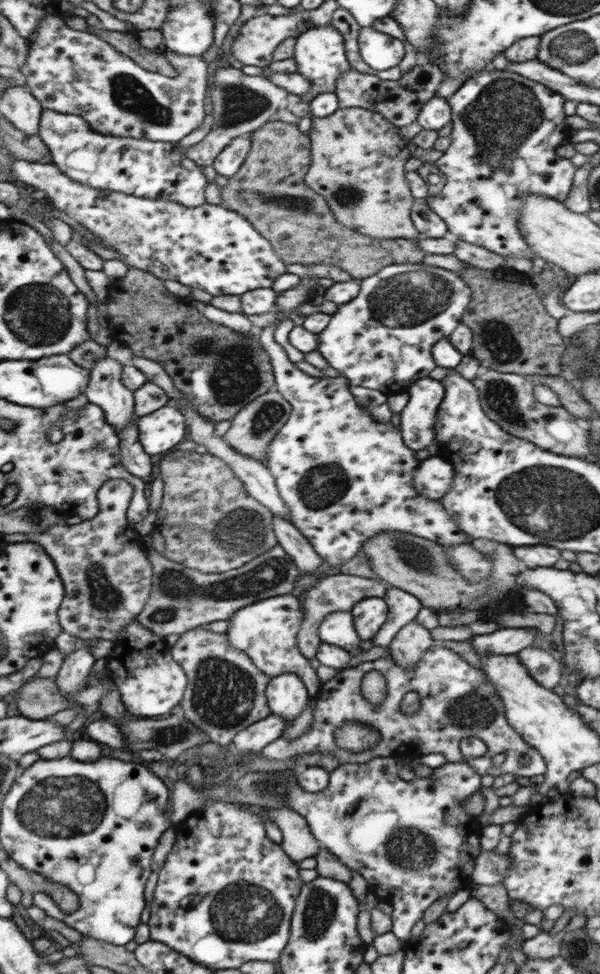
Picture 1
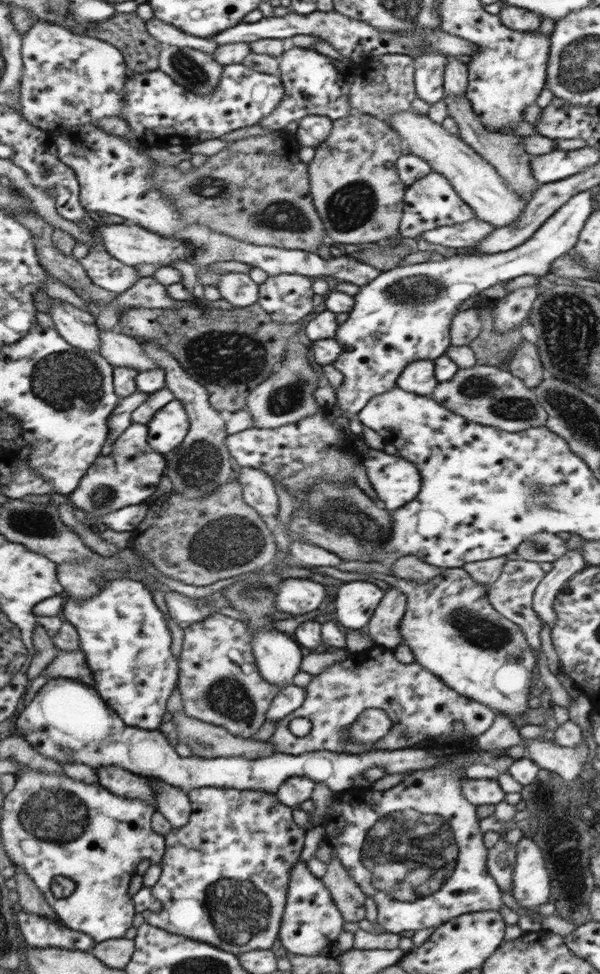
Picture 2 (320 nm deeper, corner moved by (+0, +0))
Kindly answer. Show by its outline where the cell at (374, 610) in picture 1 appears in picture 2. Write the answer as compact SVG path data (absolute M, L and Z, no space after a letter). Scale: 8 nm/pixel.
M368 581L342 583L336 594L336 622L346 631L366 628L384 591Z

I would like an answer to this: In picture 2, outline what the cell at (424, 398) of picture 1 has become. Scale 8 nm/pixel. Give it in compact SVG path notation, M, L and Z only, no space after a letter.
M416 360L416 362L408 364L397 380L398 388L426 397L432 394L431 392L438 384L435 364L432 360Z

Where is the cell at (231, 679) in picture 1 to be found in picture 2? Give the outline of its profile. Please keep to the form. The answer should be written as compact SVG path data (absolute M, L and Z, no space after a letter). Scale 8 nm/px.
M219 613L184 629L178 660L178 688L184 714L202 722L223 726L234 736L252 738L264 724L270 703L282 689L261 677L252 654L251 634L245 622Z

